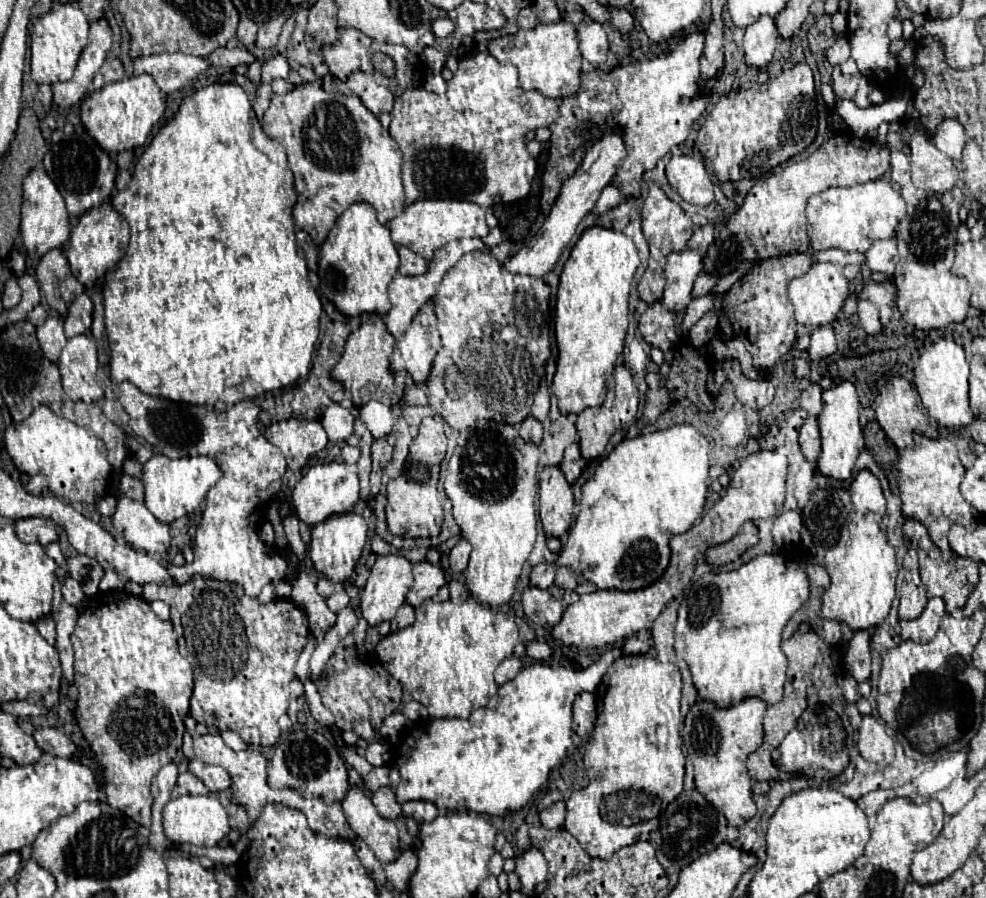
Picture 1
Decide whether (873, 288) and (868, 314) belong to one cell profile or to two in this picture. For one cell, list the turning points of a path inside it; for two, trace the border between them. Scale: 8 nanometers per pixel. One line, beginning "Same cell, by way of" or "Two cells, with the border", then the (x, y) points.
Two cells, with the border (858, 298), (867, 299), (878, 308), (880, 323), (882, 324), (883, 328)

